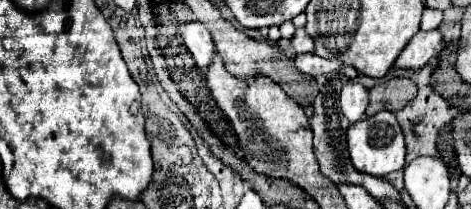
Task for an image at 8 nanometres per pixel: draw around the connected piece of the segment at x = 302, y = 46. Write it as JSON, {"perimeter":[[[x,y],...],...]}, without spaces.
{"perimeter":[[[296,29],[296,33],[290,39],[290,43],[292,43],[296,53],[310,53],[310,51],[314,51],[314,43],[310,41],[310,37],[308,37],[308,33],[304,29]]]}

